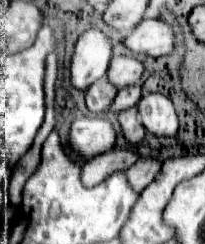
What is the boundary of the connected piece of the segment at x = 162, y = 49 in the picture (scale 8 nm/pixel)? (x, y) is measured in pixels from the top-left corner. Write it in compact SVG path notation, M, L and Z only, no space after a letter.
M144 19L128 37L126 47L136 55L162 57L170 55L176 45L172 27L162 19Z

